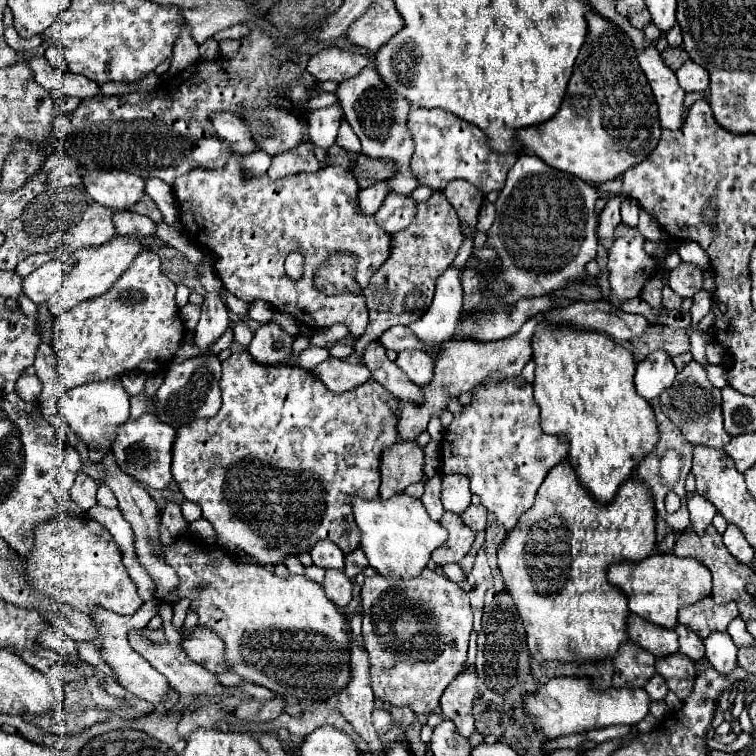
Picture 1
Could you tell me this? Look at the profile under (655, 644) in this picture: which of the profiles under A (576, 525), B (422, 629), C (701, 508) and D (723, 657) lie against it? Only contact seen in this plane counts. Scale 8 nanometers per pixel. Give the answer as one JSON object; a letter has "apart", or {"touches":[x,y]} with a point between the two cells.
{"A":{"touches":[625,627]},"B":"apart","C":"apart","D":"apart"}

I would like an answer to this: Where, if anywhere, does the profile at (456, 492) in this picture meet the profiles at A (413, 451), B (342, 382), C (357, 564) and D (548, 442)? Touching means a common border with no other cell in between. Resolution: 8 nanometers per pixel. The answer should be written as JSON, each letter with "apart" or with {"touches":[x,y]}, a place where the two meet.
{"A":"apart","B":"apart","C":"apart","D":{"touches":[461,475]}}

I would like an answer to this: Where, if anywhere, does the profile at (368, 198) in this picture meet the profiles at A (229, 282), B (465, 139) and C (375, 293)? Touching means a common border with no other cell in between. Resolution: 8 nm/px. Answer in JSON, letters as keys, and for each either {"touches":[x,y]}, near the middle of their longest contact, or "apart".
{"A":{"touches":[360,207]},"B":"apart","C":"apart"}

